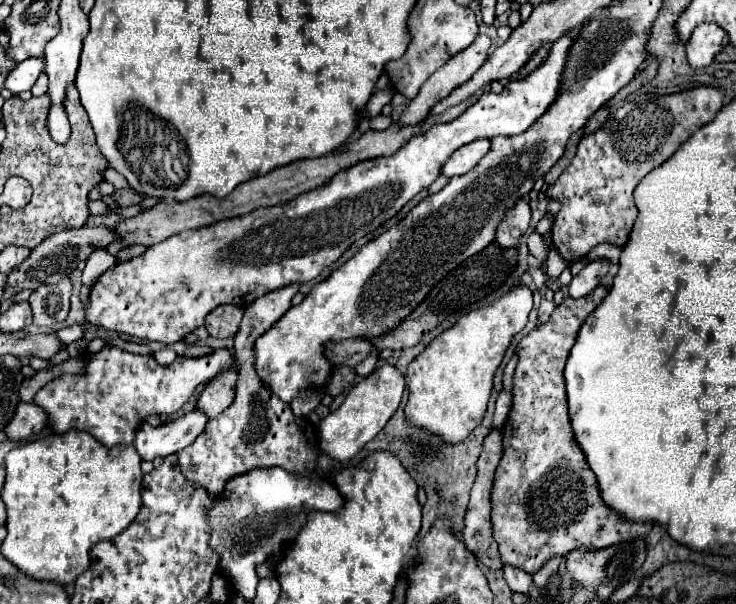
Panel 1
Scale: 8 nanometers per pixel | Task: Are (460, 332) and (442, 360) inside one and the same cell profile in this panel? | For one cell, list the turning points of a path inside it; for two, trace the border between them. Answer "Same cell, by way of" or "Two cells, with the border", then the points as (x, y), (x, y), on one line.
Same cell, by way of (450, 349)

